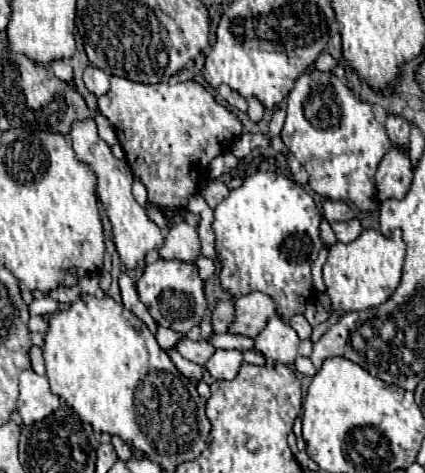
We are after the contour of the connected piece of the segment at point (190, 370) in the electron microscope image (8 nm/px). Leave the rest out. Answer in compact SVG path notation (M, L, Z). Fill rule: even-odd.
M170 349L170 351L168 351L168 357L172 359L172 363L176 365L176 369L178 369L184 377L194 379L194 381L200 381L200 379L202 379L202 371L204 371L204 367L192 363L192 361L186 361L176 349Z

